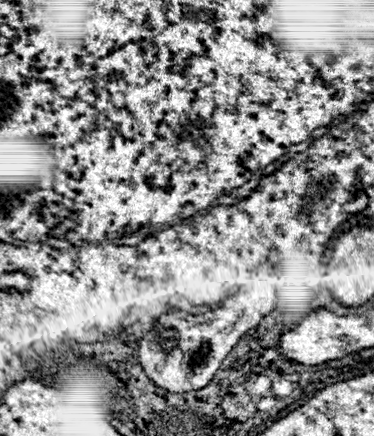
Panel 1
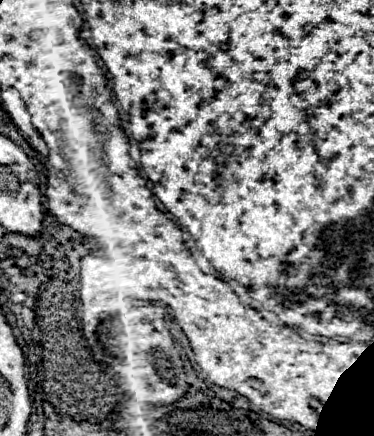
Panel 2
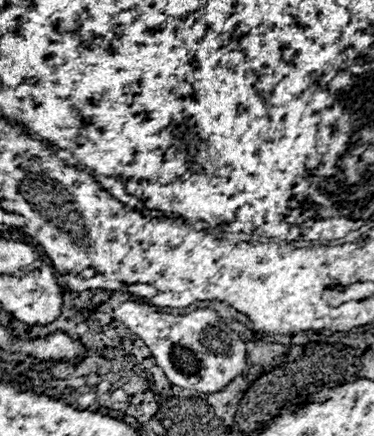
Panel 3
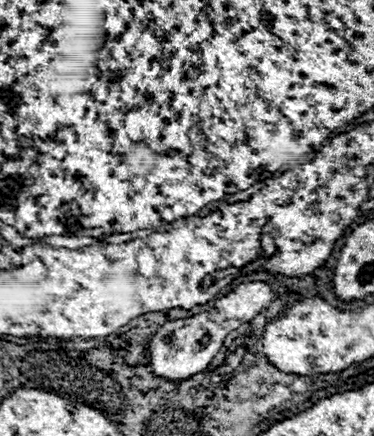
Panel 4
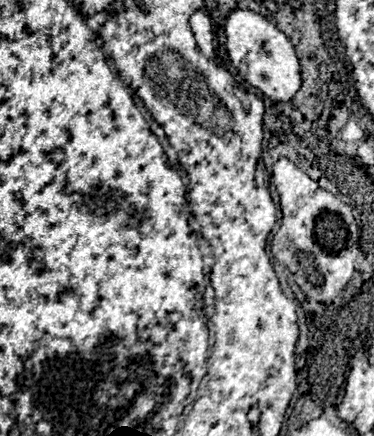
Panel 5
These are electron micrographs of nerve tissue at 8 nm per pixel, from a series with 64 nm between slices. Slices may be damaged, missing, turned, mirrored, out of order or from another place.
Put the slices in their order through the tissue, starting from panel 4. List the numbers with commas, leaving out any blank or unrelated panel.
4, 1, 3, 5, 2

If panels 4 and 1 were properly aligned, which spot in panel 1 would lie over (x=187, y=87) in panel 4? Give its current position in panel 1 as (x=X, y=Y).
(x=177, y=83)

